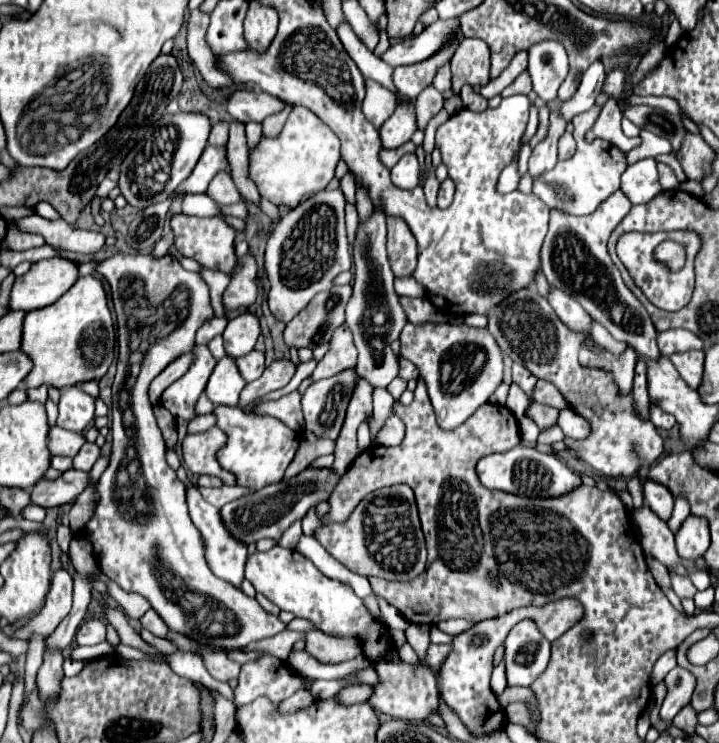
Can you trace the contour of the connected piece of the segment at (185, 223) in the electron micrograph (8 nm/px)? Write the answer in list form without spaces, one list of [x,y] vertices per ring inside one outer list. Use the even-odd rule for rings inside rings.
[[[175,214],[171,216],[171,230],[175,234],[175,248],[179,254],[189,256],[197,260],[199,264],[207,268],[217,268],[223,272],[231,272],[235,266],[235,254],[233,254],[233,242],[235,242],[235,228],[227,226],[227,222],[219,216],[213,218],[201,218],[201,216],[187,216],[187,214]]]

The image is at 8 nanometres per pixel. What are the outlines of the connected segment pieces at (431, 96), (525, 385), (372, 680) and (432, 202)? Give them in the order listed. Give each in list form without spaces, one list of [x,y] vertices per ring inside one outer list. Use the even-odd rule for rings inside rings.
[[[429,86],[419,94],[419,98],[415,102],[417,102],[417,126],[421,132],[425,132],[429,120],[441,112],[445,98],[441,92],[437,92],[433,86]]]
[[[513,364],[513,380],[527,392],[527,396],[531,400],[531,390],[533,390],[537,378],[523,364]]]
[[[373,668],[357,670],[349,676],[354,676],[358,684],[375,685],[379,681],[379,676]]]
[[[431,170],[431,174],[429,174],[429,178],[427,178],[427,182],[425,182],[423,190],[425,190],[427,206],[429,206],[429,208],[437,208],[437,190],[439,190],[439,182],[435,180],[433,170]]]

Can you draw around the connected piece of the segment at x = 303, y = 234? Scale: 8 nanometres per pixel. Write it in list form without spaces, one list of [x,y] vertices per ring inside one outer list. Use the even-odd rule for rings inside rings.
[[[339,188],[317,192],[313,198],[299,204],[293,212],[283,216],[275,224],[275,228],[267,240],[265,268],[267,268],[269,282],[273,286],[273,316],[283,324],[293,320],[311,302],[311,298],[315,294],[331,290],[333,280],[341,272],[351,270],[351,250],[347,244],[347,236],[345,236],[345,196]]]

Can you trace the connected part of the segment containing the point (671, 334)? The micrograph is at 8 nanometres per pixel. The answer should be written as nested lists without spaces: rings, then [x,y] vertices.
[[[683,328],[661,332],[657,338],[657,344],[663,356],[671,356],[677,352],[687,352],[687,350],[703,350],[703,340]]]

